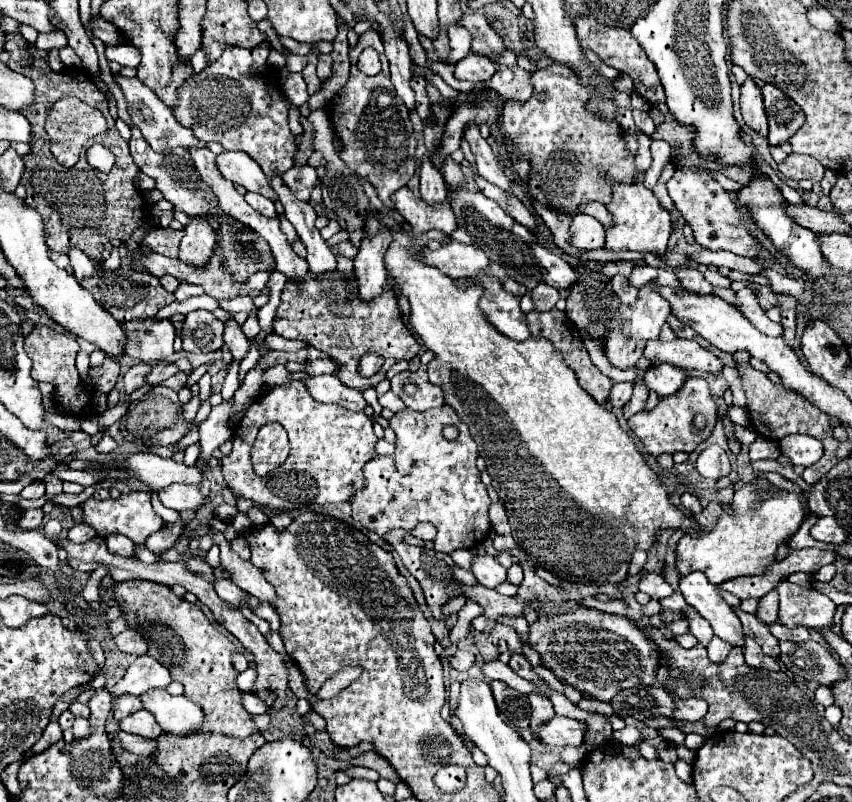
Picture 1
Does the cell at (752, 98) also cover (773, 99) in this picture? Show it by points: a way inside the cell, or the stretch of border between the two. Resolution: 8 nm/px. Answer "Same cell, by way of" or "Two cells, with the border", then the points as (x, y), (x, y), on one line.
Two cells, with the border (761, 86), (769, 126), (767, 137)

